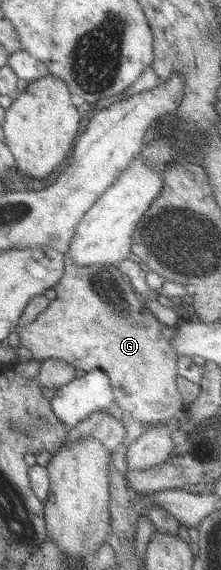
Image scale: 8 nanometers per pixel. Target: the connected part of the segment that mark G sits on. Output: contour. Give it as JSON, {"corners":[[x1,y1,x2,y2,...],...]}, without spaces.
{"corners":[[67,254,63,256,61,277,52,287,55,298,49,300,47,307,18,332,18,345,31,352,33,361,56,359,68,363,75,370,75,378,89,371,103,371,109,379,112,402,121,410,121,423,125,427,122,446,127,447,141,435,145,427,168,421,174,413,184,409,175,383,178,357,170,348,170,340,159,332,160,323,130,288,127,277,123,277,116,266,76,266]]}

